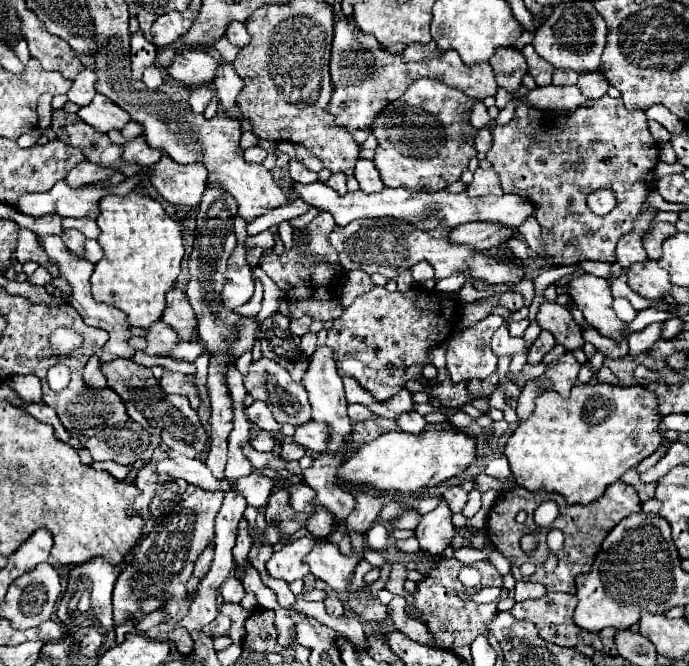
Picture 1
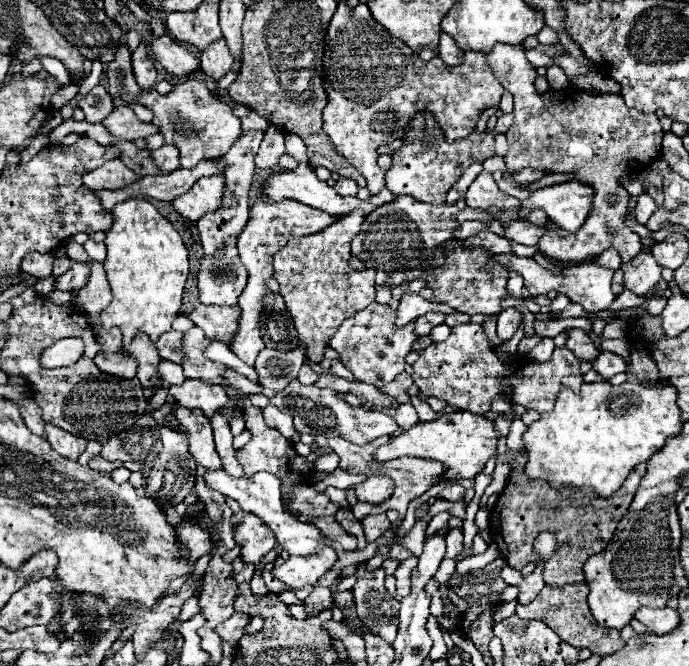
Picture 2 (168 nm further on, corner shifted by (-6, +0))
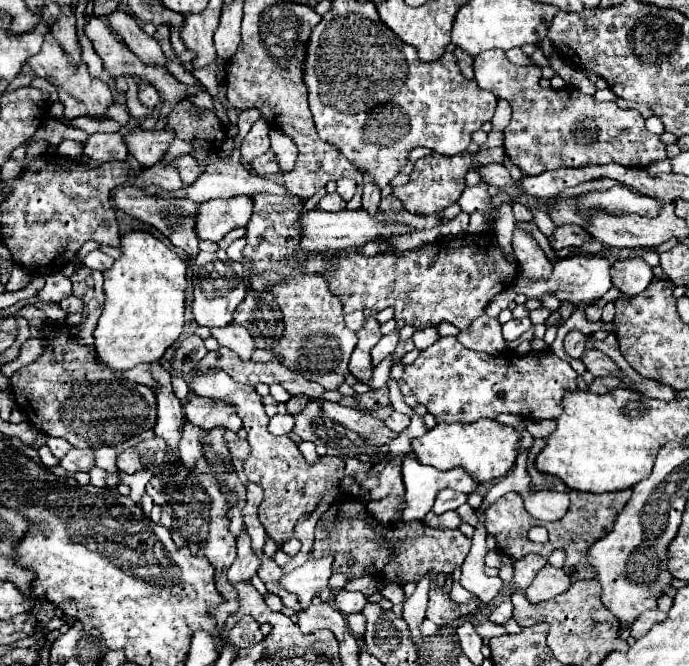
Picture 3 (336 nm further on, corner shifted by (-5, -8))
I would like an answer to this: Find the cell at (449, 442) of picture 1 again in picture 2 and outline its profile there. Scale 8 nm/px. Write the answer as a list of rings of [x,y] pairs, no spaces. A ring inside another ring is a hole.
[[[452,412],[452,414],[442,414],[432,422],[418,422],[410,430],[392,436],[388,444],[380,446],[374,452],[374,460],[384,464],[388,460],[402,458],[402,456],[426,458],[444,464],[446,480],[474,478],[484,468],[488,458],[496,456],[496,444],[498,444],[498,432],[494,430],[492,420],[472,412]]]

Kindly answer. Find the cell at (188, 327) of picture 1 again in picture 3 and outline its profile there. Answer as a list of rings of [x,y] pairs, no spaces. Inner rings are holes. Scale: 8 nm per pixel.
[[[243,326],[211,328],[211,332],[213,332],[213,338],[215,338],[221,346],[225,346],[225,348],[233,350],[235,354],[239,354],[241,360],[251,360],[253,352],[257,350],[253,338],[249,336],[249,332],[247,332]]]

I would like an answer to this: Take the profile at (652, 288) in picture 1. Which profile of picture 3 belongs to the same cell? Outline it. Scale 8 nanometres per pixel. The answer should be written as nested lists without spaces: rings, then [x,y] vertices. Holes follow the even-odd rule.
[[[623,258],[611,266],[611,280],[617,290],[627,296],[637,296],[653,280],[653,270],[641,258]]]

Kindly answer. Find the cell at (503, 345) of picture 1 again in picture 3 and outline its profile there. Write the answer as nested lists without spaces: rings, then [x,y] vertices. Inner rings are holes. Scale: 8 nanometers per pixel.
[[[521,318],[521,320],[509,320],[507,324],[503,324],[503,338],[505,340],[515,340],[519,338],[523,332],[527,332],[531,326],[529,318]]]

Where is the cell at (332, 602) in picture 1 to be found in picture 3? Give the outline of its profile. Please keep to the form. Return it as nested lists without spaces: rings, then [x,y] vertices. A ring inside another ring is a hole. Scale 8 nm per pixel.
[[[339,590],[335,596],[335,606],[343,614],[353,614],[361,612],[367,604],[367,598],[361,592],[349,592],[349,590]]]

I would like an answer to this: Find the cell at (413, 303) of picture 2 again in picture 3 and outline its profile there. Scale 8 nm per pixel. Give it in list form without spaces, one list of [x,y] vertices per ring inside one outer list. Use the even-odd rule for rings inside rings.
[[[393,330],[393,332],[387,334],[387,336],[383,336],[383,338],[379,340],[379,344],[371,350],[371,362],[377,366],[385,356],[389,356],[389,354],[395,350],[397,342],[399,342],[399,332],[397,332],[397,330]]]

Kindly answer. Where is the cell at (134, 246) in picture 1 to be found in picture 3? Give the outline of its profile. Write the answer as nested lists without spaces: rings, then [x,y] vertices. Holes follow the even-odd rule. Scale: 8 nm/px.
[[[127,232],[123,238],[121,238],[121,250],[123,250],[123,256],[113,264],[111,270],[105,270],[105,306],[103,306],[103,312],[97,320],[97,328],[95,328],[95,352],[97,352],[97,360],[107,364],[109,368],[113,370],[129,370],[141,362],[157,362],[161,360],[161,356],[165,354],[165,350],[169,346],[173,346],[173,342],[181,336],[183,332],[183,324],[185,324],[185,262],[171,250],[167,248],[161,240],[157,240],[155,236],[151,236],[149,232]]]

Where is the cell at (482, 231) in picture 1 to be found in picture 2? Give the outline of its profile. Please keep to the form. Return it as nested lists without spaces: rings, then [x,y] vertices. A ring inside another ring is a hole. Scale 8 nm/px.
[[[512,220],[512,222],[504,224],[504,236],[508,240],[514,240],[514,242],[520,242],[526,246],[536,246],[548,226],[556,228],[556,224],[552,224],[552,222],[548,222],[544,228],[538,228],[538,226],[530,224],[528,220]]]

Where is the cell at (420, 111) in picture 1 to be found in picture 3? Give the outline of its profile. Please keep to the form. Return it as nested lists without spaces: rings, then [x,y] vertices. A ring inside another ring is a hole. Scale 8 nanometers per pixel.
[[[483,148],[483,152],[479,154],[455,154],[455,156],[441,156],[441,154],[431,154],[425,160],[421,160],[421,164],[415,166],[411,180],[405,186],[397,186],[393,188],[393,194],[403,202],[403,208],[411,214],[435,214],[441,212],[443,208],[455,204],[461,196],[461,192],[465,190],[465,174],[469,170],[473,170],[479,164],[501,164],[505,160],[505,150],[503,148]]]

